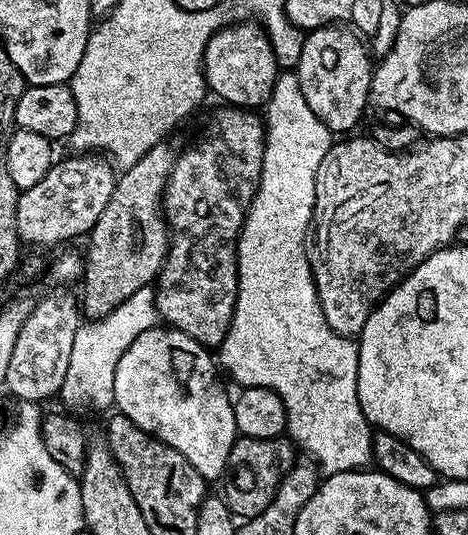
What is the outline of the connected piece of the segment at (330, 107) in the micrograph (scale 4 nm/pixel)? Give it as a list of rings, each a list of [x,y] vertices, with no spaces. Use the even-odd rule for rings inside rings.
[[[344,25],[317,27],[316,30],[305,34],[302,53],[298,57],[294,70],[298,77],[298,85],[302,85],[302,97],[306,97],[306,105],[310,105],[314,117],[318,117],[318,121],[326,124],[328,130],[333,133],[355,132],[352,130],[359,125],[364,110],[370,107],[372,94],[374,59],[365,40]]]

